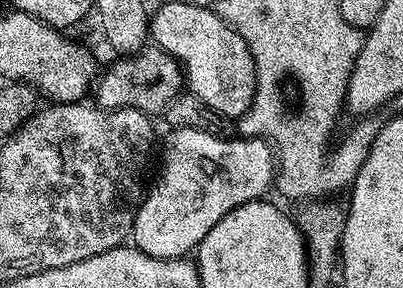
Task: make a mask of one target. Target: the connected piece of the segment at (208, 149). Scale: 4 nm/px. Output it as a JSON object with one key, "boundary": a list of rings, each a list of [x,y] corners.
{"boundary":[[[196,129],[170,130],[167,142],[163,145],[163,162],[159,165],[159,178],[155,186],[146,190],[145,196],[135,216],[133,230],[134,248],[140,249],[150,257],[173,259],[187,257],[191,252],[198,250],[199,245],[209,235],[213,227],[229,211],[241,207],[250,201],[257,201],[268,196],[267,188],[272,188],[277,176],[277,158],[268,142],[258,137],[241,137],[238,135],[220,135],[206,133]]]}

